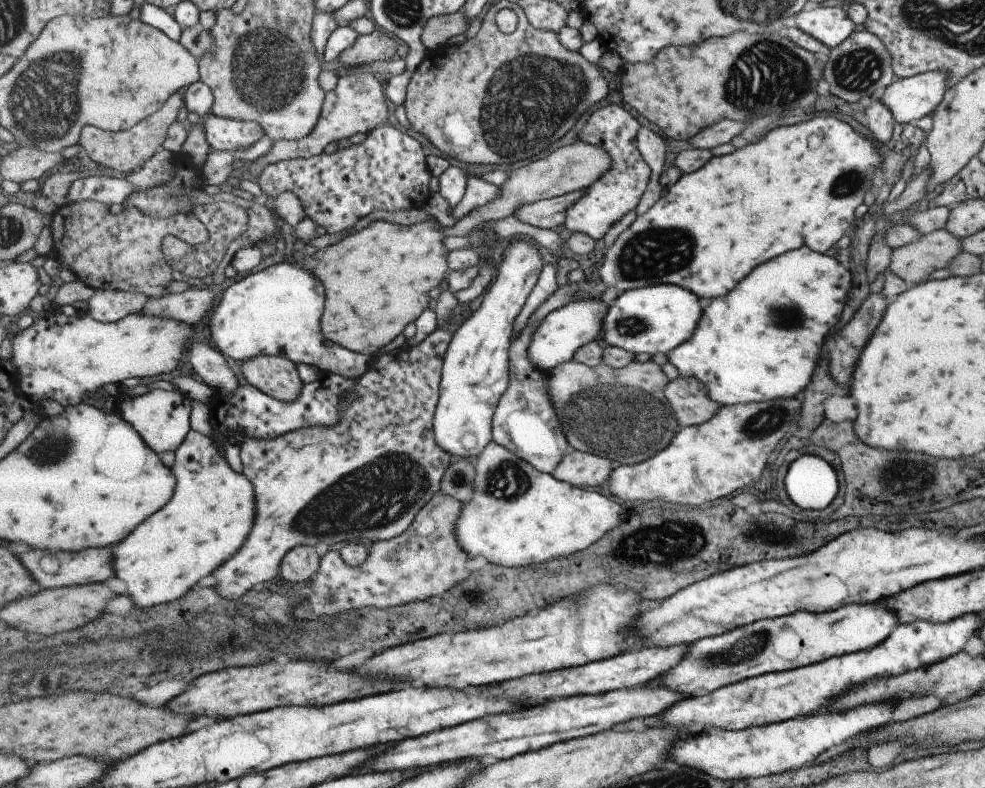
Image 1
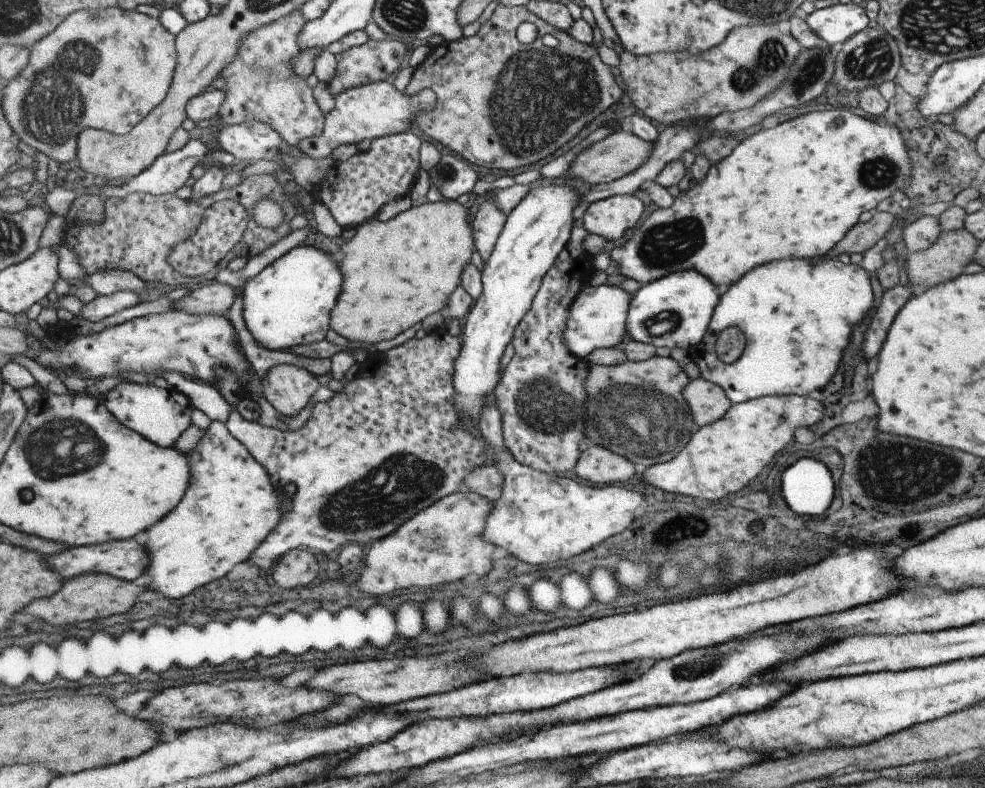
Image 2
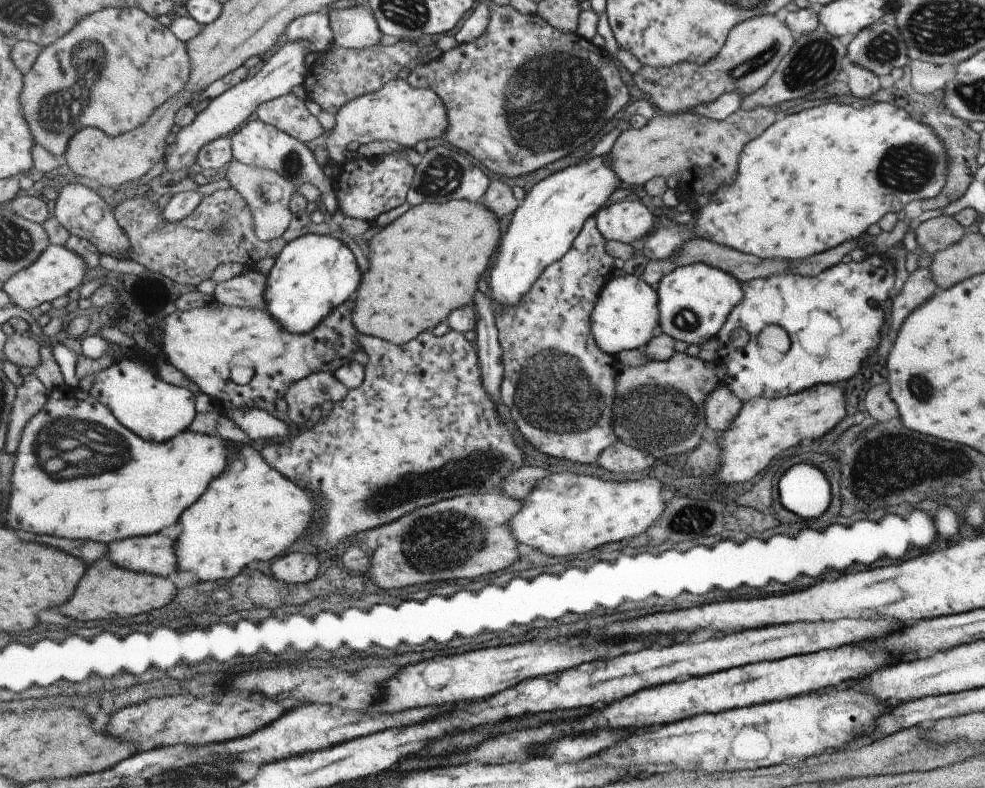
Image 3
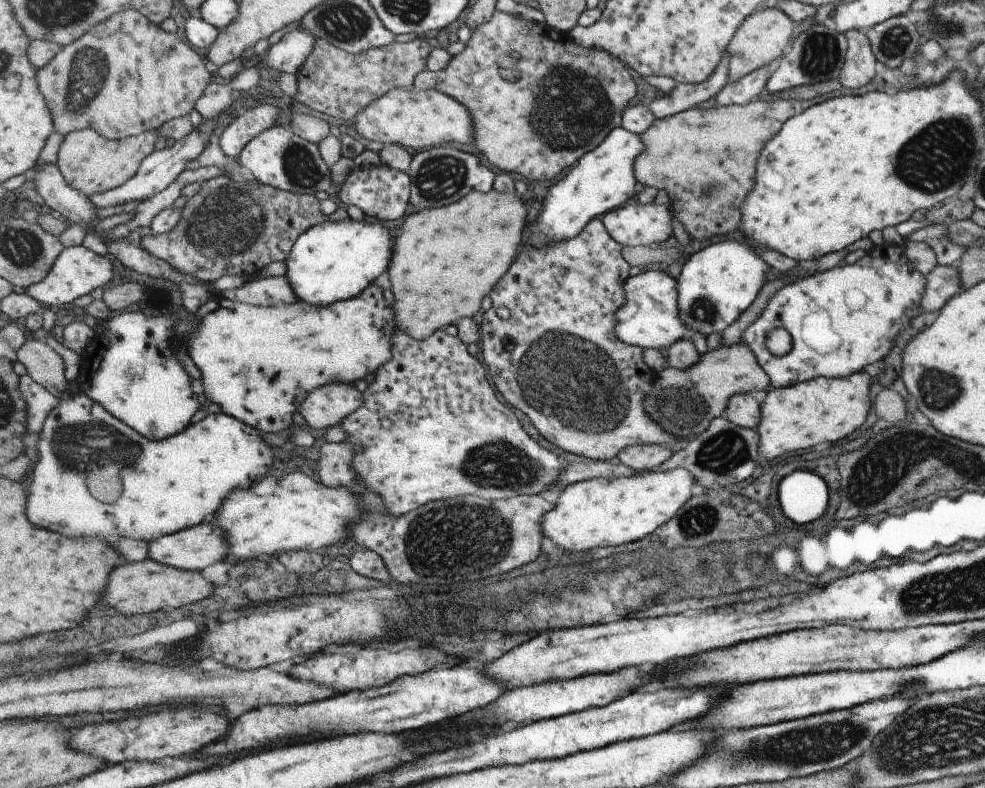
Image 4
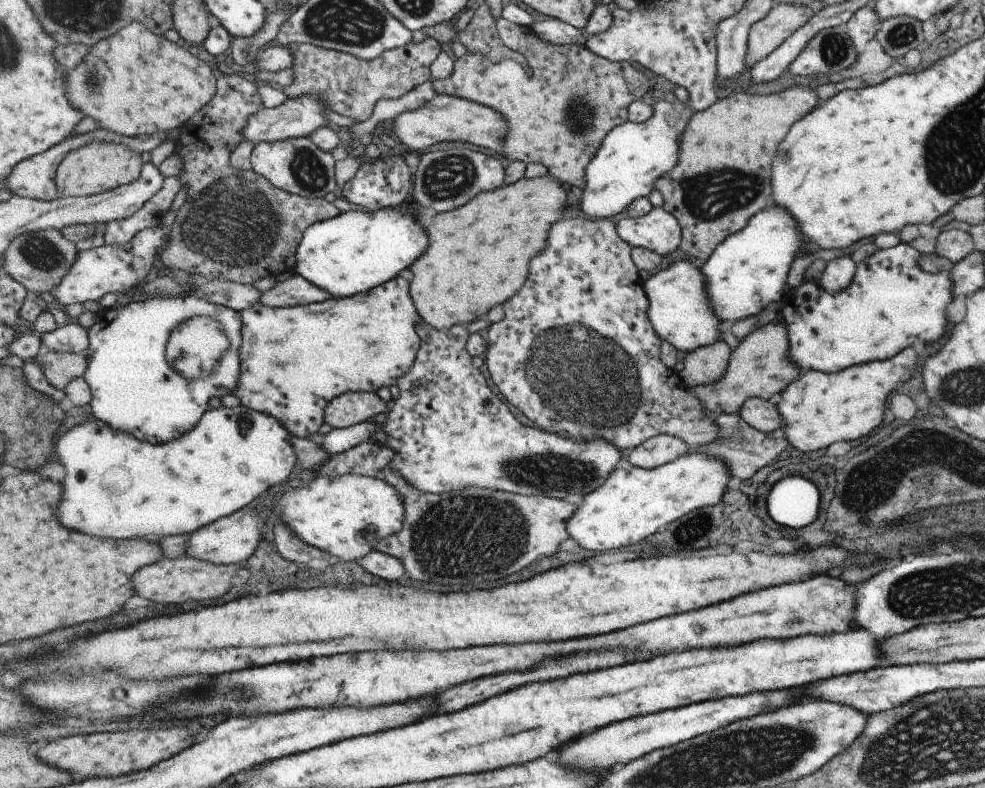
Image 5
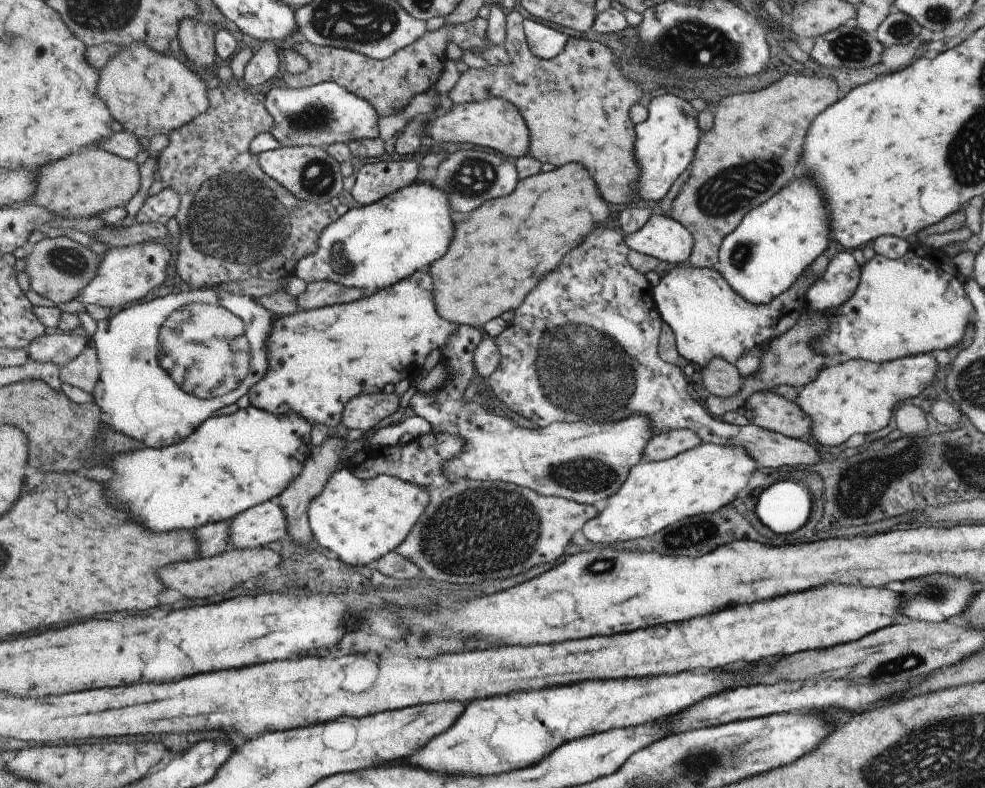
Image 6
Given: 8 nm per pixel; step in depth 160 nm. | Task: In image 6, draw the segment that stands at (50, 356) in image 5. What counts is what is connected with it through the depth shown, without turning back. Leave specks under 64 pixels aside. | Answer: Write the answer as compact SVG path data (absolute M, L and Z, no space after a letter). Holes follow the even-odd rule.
M87 346L74 361L61 367L61 374L64 383L71 383L93 396L102 377L102 365L95 348Z

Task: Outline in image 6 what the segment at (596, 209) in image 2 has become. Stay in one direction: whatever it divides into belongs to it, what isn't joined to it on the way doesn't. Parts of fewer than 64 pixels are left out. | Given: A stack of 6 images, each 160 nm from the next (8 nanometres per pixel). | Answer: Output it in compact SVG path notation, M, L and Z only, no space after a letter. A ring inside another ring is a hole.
M657 211L649 215L637 232L623 236L623 240L629 250L676 265L685 264L692 249L687 227Z

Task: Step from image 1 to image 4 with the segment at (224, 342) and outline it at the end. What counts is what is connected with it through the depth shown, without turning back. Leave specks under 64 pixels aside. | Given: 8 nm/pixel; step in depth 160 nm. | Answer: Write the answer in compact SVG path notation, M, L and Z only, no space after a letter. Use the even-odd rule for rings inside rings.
M361 220L324 222L303 233L285 262L286 275L300 298L310 305L327 306L337 300L359 296L391 264L393 236L381 222Z

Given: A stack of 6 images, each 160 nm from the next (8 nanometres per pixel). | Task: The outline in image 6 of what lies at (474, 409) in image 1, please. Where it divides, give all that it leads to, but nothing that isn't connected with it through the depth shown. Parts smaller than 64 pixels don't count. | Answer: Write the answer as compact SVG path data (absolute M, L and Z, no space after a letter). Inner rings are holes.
M663 94L651 98L646 105L647 118L634 125L634 157L639 165L636 189L640 199L650 205L657 204L665 195L673 181L690 165L697 141L700 137L697 115L689 101L673 94Z

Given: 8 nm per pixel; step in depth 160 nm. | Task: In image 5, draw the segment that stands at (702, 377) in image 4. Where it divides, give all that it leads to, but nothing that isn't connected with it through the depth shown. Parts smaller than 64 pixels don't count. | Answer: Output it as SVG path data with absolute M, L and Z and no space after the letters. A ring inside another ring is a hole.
M778 316L775 320L757 327L741 340L729 355L725 374L716 383L687 387L688 391L695 393L707 414L716 416L719 413L737 413L743 401L748 398L767 400L775 392L783 392L799 376L798 366L790 359L786 326L781 320L783 318Z

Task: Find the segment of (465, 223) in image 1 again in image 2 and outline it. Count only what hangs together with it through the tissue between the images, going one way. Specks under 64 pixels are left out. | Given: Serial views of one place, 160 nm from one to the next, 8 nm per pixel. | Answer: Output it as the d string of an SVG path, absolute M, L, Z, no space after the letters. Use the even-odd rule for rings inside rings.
M627 127L617 129L603 140L585 148L573 160L568 170L573 172L582 181L594 185L610 183L615 179L620 179L622 176L633 172L638 166L641 166L647 160L647 157L650 156L650 152L654 148L655 143L656 140L652 143L635 136Z

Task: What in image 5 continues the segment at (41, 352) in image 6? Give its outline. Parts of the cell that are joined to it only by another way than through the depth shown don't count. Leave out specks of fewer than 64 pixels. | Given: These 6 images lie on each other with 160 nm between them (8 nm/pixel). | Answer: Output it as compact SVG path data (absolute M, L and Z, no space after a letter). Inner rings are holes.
M65 325L55 332L40 335L44 349L62 353L87 354L89 334L81 325Z

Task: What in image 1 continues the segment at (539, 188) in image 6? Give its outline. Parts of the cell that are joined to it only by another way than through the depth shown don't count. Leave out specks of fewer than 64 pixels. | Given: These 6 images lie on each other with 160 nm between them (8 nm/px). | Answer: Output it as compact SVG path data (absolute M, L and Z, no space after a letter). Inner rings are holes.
M435 219L411 226L373 222L359 232L315 252L314 259L317 258L319 262L315 266L315 274L319 274L319 278L327 282L327 294L331 294L331 302L327 302L327 314L323 316L325 338L366 355L393 342L429 308L430 296L445 287L451 270L447 254L445 234L441 232L441 224Z

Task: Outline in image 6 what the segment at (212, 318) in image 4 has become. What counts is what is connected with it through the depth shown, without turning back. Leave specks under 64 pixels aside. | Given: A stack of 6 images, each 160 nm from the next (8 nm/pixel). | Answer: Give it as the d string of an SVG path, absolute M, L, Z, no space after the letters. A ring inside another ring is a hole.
M419 272L419 274L415 274L415 278L407 278L407 280L397 282L397 284L393 286L388 286L380 291L367 294L362 299L353 301L352 303L331 305L318 309L301 309L292 315L277 316L274 326L275 328L279 328L279 330L275 330L272 335L272 342L270 343L270 370L258 384L250 390L249 398L251 404L279 415L283 413L303 415L313 426L315 426L315 424L324 424L325 426L333 427L337 426L337 424L341 424L346 404L349 401L353 401L355 397L361 394L372 395L375 393L383 393L383 388L385 388L387 384L397 384L397 382L401 382L401 380L417 378L419 372L421 372L421 368L425 366L427 356L429 356L431 352L435 352L435 350L442 351L445 349L461 325L456 322L451 322L450 320L445 320L439 316L437 306L435 306L435 282L433 282L433 276L431 276L431 274L425 274L425 272Z

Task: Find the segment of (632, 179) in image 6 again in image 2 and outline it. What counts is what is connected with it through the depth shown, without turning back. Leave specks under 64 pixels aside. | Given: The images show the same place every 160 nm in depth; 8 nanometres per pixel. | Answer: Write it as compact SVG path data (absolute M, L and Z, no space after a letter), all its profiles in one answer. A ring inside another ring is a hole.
M504 4L496 6L491 18L482 24L479 34L431 48L425 60L416 67L405 92L414 95L425 89L436 92L438 106L434 111L418 115L416 123L423 134L447 146L465 160L495 170L517 170L549 156L621 96L621 88L615 83L609 67L599 60L593 45L579 42L567 31L552 27L527 7L508 7ZM523 22L531 22L537 28L537 37L532 43L524 44L517 38L517 28ZM545 34L556 38L557 46L543 45L541 38Z

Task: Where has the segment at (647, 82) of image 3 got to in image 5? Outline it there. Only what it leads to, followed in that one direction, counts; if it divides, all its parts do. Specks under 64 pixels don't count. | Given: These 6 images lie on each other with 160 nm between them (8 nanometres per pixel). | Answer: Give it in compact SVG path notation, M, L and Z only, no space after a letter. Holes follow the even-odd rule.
M781 3L773 5L763 19L749 26L744 64L751 67L767 56L814 14L814 10L808 6Z

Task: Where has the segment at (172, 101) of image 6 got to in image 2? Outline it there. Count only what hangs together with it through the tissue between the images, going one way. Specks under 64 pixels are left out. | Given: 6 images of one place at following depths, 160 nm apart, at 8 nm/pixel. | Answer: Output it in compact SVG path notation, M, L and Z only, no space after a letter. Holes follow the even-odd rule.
M117 8L82 10L73 13L70 17L66 18L62 25L59 25L57 30L54 30L53 33L48 34L41 41L37 42L31 48L31 52L30 65L18 77L10 80L6 86L4 91L4 113L23 141L62 165L78 158L78 138L86 128L107 128L108 131L118 135L129 134L144 118L149 116L150 112L153 112L165 100L178 68L177 38L170 30L167 30L166 26L163 26L159 19L152 18L141 12L125 11ZM85 46L89 46L89 54L97 54L97 58L85 58ZM65 74L71 74L77 80L77 84L75 82L73 82L73 86L67 84L69 76L65 76ZM83 78L87 80L87 84L81 90L79 88L79 80L83 80Z

